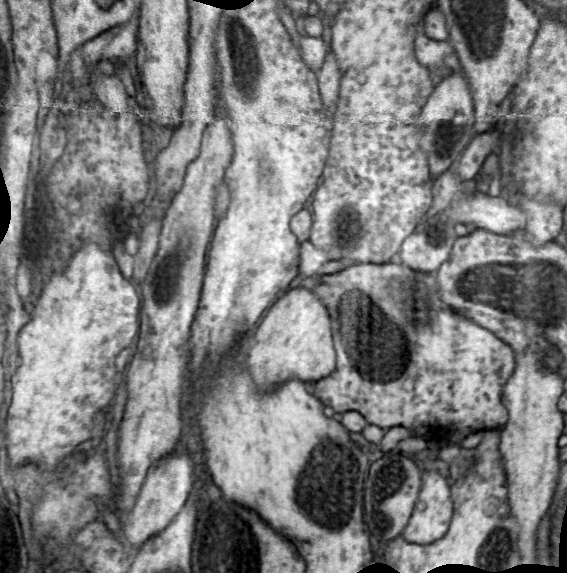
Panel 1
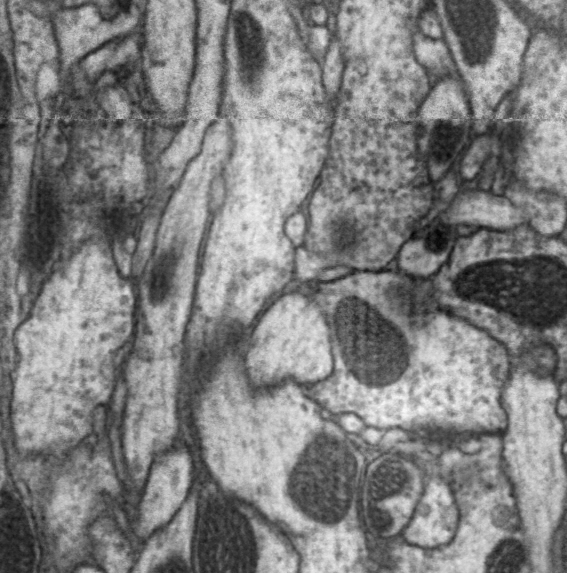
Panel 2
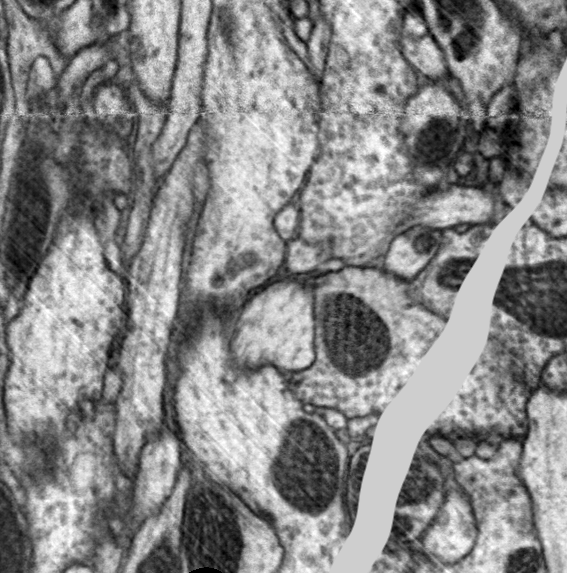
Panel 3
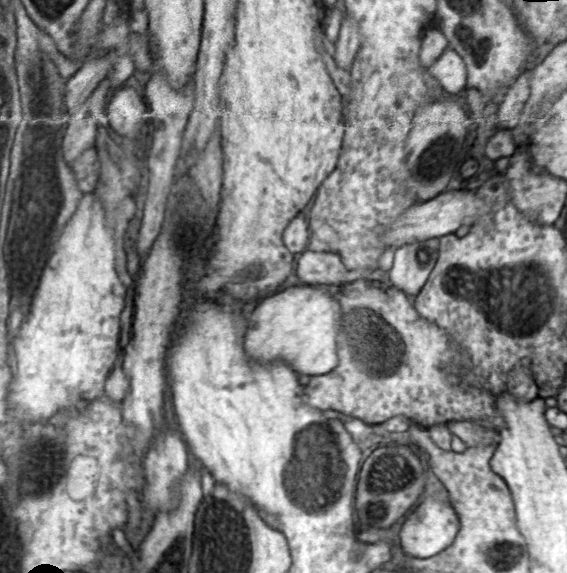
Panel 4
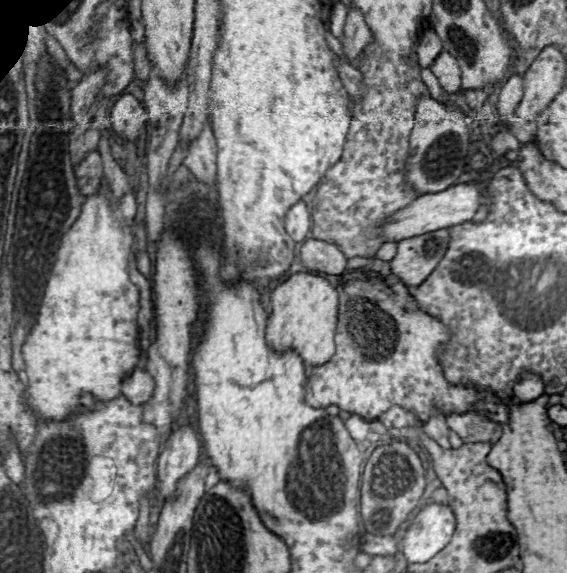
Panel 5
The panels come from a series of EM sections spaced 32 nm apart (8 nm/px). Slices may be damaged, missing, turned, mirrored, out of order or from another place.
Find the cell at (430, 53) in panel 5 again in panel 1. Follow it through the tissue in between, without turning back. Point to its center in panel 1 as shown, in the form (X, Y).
(435, 23)

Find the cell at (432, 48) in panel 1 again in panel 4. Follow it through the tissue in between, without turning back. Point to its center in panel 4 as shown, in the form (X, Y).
(448, 69)

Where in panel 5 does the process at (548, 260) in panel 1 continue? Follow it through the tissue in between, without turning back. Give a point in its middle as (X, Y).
(517, 292)

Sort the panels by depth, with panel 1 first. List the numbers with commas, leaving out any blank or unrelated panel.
1, 2, 3, 4, 5

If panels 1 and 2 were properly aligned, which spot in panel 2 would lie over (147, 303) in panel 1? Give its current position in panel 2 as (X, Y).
(142, 302)

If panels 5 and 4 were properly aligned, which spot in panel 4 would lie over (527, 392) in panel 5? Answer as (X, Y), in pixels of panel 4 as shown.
(521, 396)

